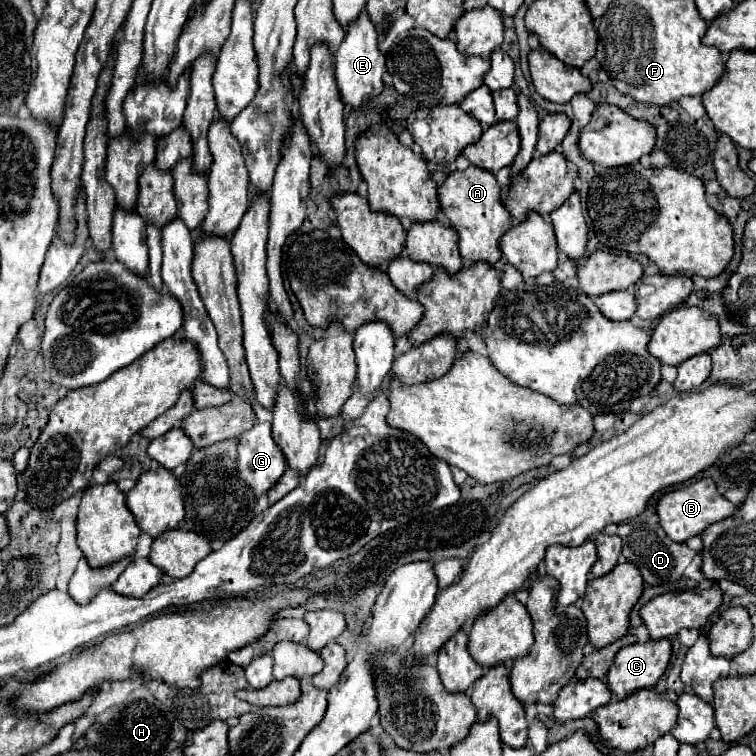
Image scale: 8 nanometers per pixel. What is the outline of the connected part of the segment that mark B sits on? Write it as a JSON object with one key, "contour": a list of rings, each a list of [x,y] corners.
{"contour":[[[702,478],[686,488],[678,488],[674,492],[668,492],[660,498],[658,502],[658,516],[664,532],[674,540],[674,542],[686,542],[688,538],[702,534],[710,524],[720,522],[722,518],[732,516],[738,510],[738,504],[728,502],[718,490],[712,478]]]}

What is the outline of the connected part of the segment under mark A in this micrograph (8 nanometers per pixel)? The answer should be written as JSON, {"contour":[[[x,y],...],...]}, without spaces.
{"contour":[[[476,166],[456,170],[438,186],[438,200],[450,226],[458,234],[460,256],[468,262],[496,264],[500,258],[500,238],[510,228],[510,214],[502,204],[502,186],[494,174]]]}

